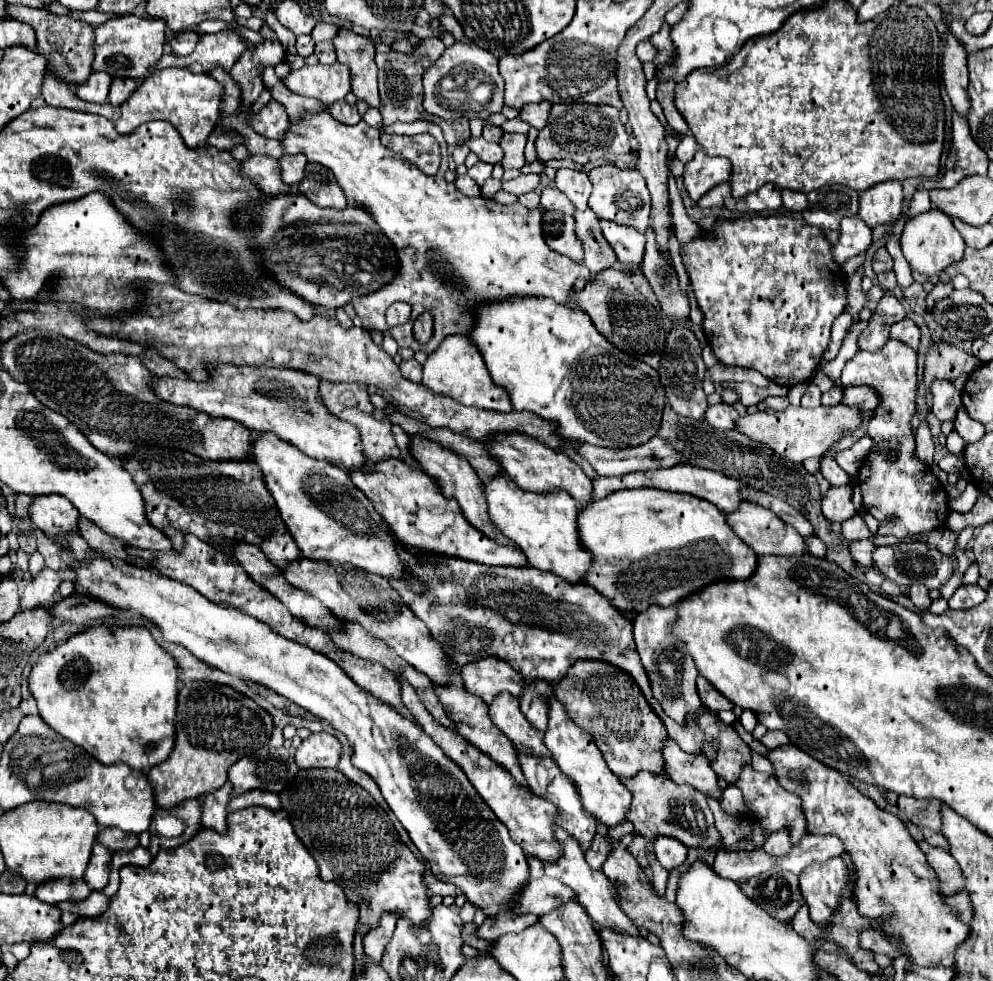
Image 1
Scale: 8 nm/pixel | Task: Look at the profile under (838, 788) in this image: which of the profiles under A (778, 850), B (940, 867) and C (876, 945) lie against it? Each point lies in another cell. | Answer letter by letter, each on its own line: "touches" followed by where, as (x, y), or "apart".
A: apart
B: touches (932, 868)
C: touches (890, 937)

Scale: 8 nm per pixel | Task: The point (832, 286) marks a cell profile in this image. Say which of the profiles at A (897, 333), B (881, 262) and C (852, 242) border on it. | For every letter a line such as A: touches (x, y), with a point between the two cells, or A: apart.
A: apart
B: apart
C: touches (833, 256)

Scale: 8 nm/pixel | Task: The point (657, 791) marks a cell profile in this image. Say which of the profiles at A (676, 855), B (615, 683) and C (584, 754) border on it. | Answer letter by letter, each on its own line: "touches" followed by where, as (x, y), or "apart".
A: touches (655, 852)
B: touches (640, 771)
C: touches (631, 796)

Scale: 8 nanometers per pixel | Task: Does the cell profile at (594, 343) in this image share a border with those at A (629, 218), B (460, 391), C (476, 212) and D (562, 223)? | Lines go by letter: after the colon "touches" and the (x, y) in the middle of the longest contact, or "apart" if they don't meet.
A: apart
B: touches (489, 372)
C: touches (514, 298)
D: apart

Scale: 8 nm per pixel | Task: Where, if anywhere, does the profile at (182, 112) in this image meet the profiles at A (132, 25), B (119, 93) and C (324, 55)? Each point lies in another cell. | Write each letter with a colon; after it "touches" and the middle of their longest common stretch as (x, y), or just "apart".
A: touches (146, 75)
B: touches (130, 95)
C: apart

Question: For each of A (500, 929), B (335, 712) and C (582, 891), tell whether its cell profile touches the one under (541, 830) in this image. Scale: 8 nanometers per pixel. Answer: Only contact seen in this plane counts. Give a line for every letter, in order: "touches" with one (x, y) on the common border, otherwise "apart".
A: apart
B: touches (472, 785)
C: touches (558, 844)

